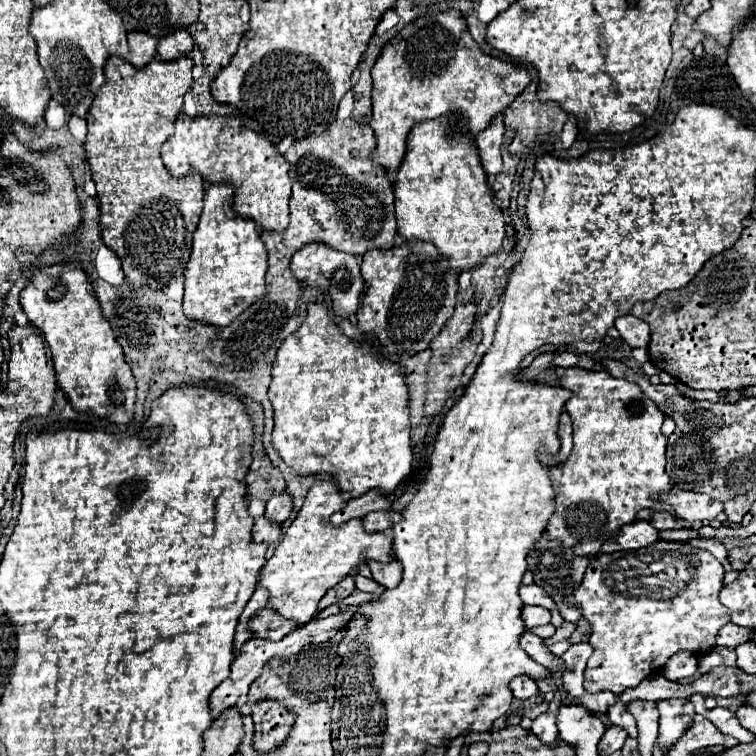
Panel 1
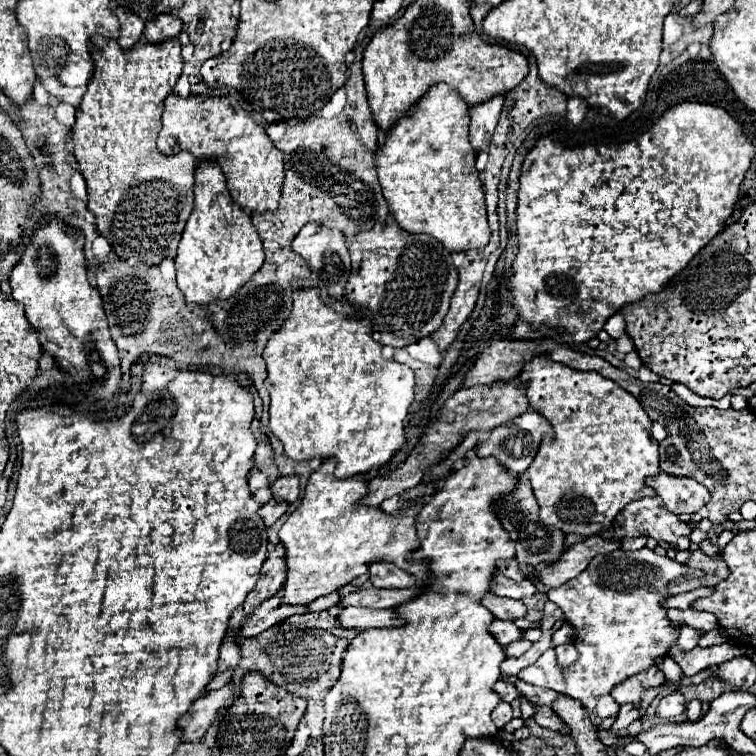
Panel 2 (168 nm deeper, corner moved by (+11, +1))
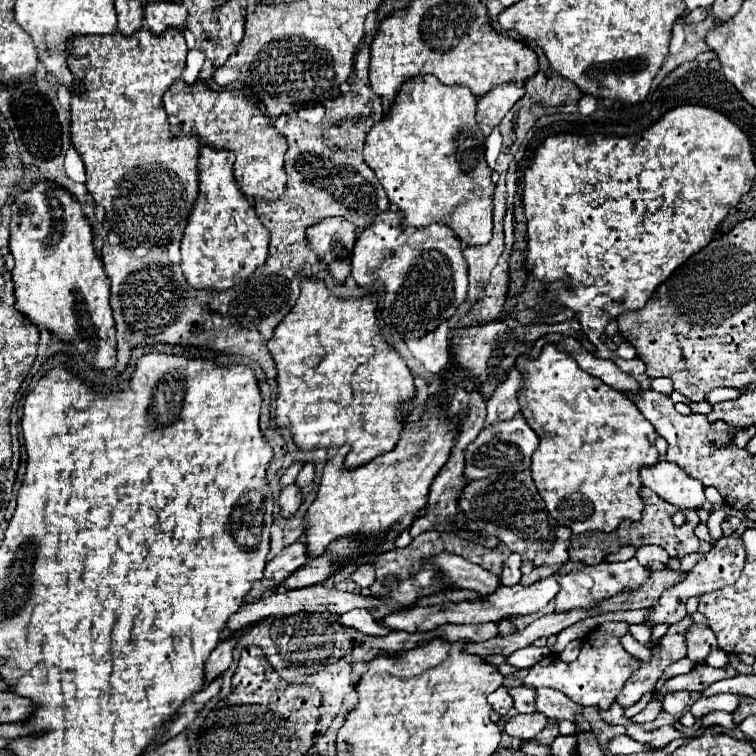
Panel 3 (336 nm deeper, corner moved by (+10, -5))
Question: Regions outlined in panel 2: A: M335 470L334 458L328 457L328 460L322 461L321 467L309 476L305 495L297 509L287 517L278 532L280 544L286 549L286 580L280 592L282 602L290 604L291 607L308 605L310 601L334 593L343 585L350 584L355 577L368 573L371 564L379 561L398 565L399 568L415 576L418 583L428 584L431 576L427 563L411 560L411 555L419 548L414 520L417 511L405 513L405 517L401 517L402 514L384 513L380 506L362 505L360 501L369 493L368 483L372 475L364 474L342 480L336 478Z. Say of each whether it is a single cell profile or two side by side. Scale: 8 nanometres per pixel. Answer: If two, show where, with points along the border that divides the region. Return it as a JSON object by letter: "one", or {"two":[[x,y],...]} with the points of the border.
{"A":"one"}

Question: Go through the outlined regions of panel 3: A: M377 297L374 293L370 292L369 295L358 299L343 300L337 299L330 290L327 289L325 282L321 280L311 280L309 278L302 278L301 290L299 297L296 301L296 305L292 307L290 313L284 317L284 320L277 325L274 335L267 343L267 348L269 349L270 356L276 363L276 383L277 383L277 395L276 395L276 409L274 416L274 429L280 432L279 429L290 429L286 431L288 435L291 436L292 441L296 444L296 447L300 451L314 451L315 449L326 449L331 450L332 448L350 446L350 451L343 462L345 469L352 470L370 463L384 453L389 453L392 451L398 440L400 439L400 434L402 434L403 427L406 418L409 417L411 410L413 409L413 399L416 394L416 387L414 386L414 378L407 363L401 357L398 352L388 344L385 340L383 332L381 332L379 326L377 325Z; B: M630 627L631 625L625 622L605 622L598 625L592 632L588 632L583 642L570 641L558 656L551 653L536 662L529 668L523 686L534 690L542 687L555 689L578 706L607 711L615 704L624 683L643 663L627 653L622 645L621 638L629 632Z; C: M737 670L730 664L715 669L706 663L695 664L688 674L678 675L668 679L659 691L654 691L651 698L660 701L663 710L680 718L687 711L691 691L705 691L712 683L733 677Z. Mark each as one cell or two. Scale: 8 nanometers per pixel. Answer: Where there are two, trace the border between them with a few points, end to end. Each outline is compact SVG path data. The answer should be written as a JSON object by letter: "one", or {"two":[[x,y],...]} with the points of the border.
{"A":"one","B":{"two":[[582,642],[580,650],[573,660],[566,662],[558,655]]},"C":{"two":[[689,692],[678,690],[673,693],[667,693],[661,701]]}}

